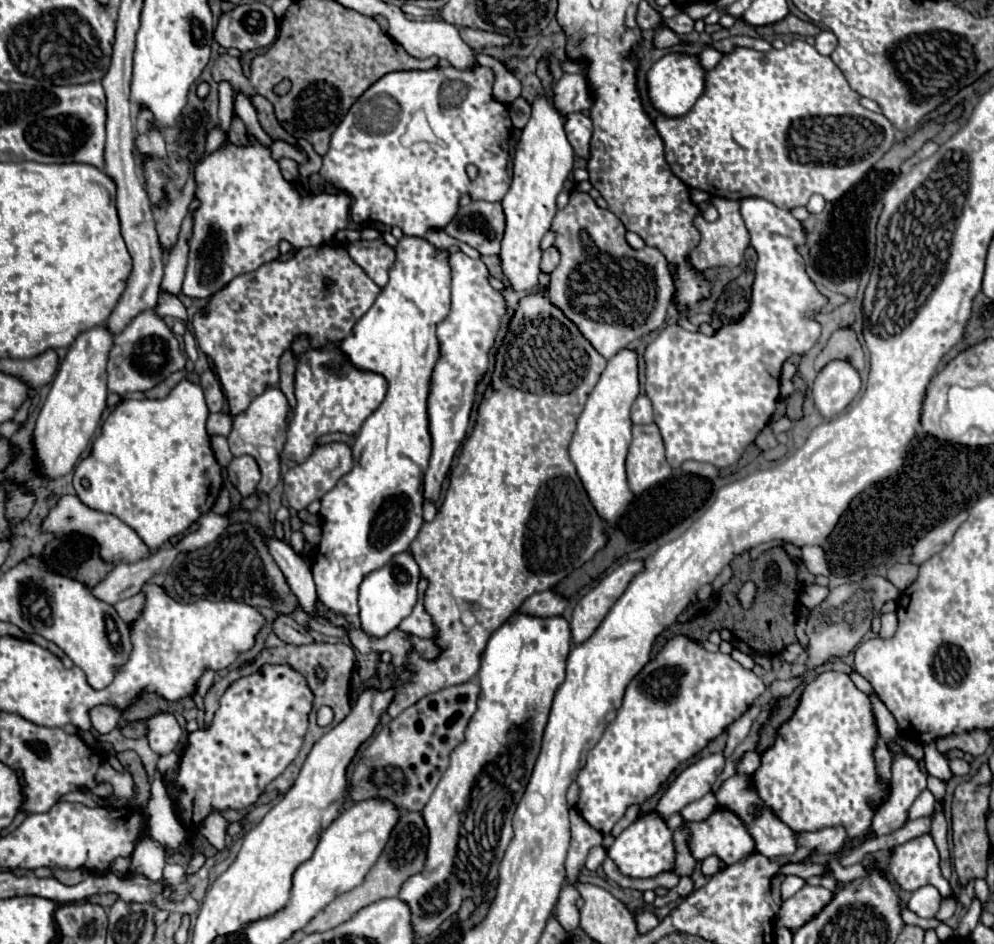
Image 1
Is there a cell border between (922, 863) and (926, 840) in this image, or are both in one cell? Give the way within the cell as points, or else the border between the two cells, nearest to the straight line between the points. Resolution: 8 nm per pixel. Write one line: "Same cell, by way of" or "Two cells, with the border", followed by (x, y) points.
Same cell, by way of (919, 863)

